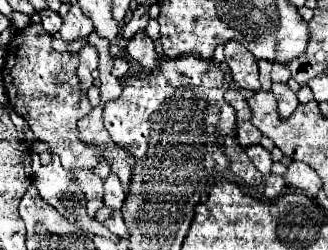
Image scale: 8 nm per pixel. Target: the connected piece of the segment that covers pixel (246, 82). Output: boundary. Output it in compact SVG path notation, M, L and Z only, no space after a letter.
M227 41L225 43L225 63L231 69L233 81L249 91L259 91L259 69L257 69L257 59L253 53L237 43L237 41Z

